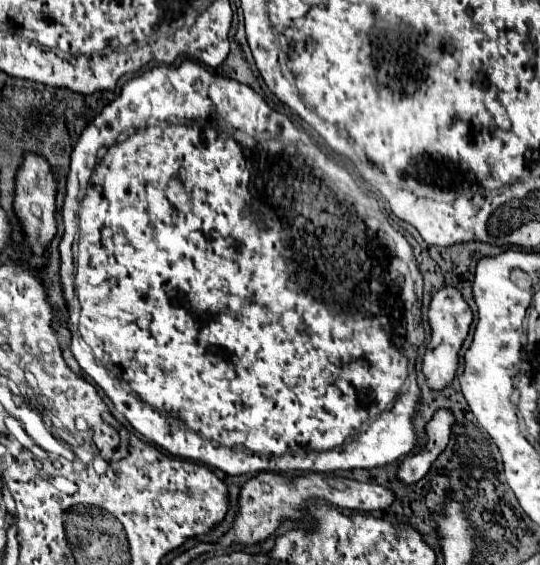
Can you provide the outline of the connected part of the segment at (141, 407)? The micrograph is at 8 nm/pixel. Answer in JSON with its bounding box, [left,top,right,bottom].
[59,60,423,476]

